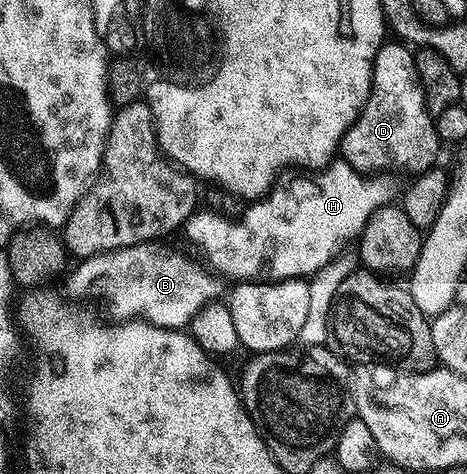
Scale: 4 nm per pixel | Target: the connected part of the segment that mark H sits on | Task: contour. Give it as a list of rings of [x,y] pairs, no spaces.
[[[336,158],[318,170],[284,170],[264,195],[246,205],[247,209],[236,220],[219,212],[197,210],[187,220],[185,233],[192,246],[199,248],[204,256],[206,267],[220,277],[232,276],[235,282],[251,282],[264,268],[271,280],[310,278],[358,241],[365,222],[369,222],[378,208],[396,199],[397,188],[395,192],[395,184],[387,176],[390,175],[364,174],[342,158]]]

